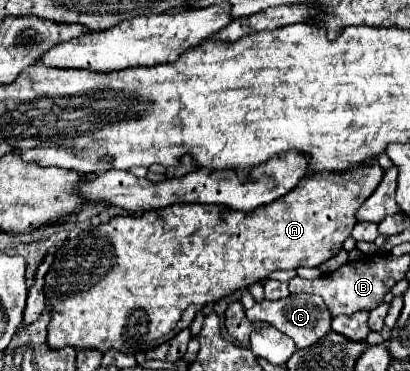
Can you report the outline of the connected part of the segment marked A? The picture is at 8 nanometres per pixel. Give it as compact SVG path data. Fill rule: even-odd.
M355 166L351 170L343 170L343 172L307 172L299 184L285 194L283 198L267 204L267 206L259 206L251 212L239 212L239 210L229 210L227 206L219 206L219 204L173 204L173 206L165 206L159 210L149 210L145 212L141 218L135 216L115 216L109 224L99 224L95 228L83 230L79 236L65 240L63 246L59 248L59 252L55 254L55 260L49 268L49 272L45 274L45 300L47 300L47 308L51 312L51 322L47 326L47 344L49 348L91 348L91 350L99 350L99 352L107 352L107 350L117 350L123 354L137 354L137 352L145 352L153 346L159 346L167 340L171 340L175 334L179 334L183 328L187 328L195 314L211 302L217 302L219 298L233 294L235 290L247 288L255 282L261 282L263 278L267 278L271 272L275 270L295 270L299 266L319 266L323 262L327 262L329 258L333 258L343 242L351 236L351 230L355 226L355 212L357 208L371 196L371 192L375 192L375 188L379 186L379 180L383 178L383 170L381 166Z

